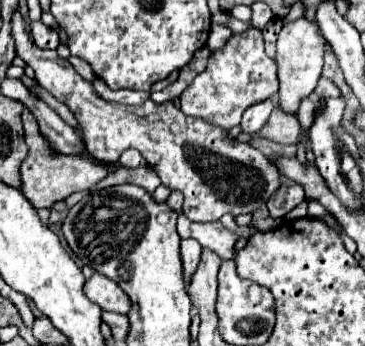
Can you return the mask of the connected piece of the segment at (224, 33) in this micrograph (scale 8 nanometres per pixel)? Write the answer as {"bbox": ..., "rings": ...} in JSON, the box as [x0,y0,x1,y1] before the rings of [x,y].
{"bbox":[208,26,230,52],"rings":[[[212,26],[210,30],[210,38],[208,38],[208,48],[214,52],[218,48],[222,48],[230,38],[230,28],[226,26]]]}

